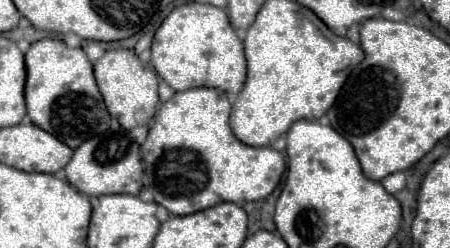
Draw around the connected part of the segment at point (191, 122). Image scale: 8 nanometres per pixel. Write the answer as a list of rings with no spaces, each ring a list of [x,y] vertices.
[[[157,72],[156,78],[159,104],[154,120],[144,124],[148,138],[142,144],[146,174],[154,182],[150,184],[154,200],[172,214],[192,214],[220,202],[250,202],[270,196],[286,170],[284,156],[268,146],[246,146],[232,134],[226,92],[216,88],[172,90]]]

